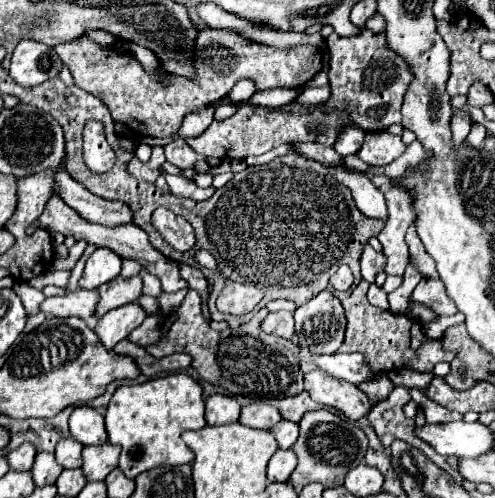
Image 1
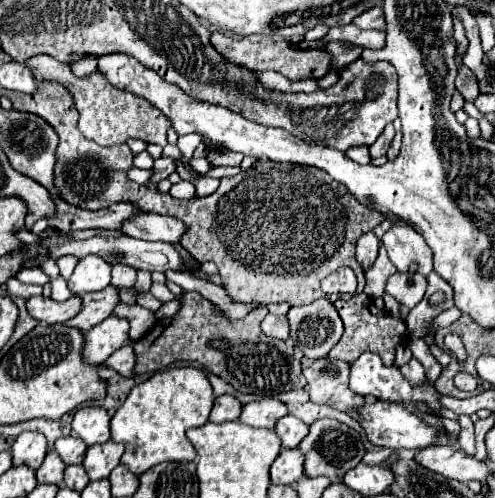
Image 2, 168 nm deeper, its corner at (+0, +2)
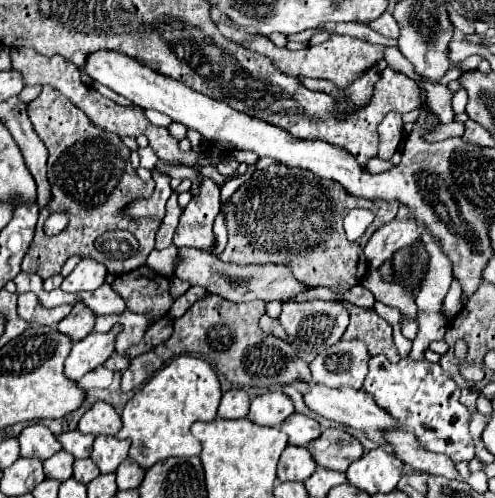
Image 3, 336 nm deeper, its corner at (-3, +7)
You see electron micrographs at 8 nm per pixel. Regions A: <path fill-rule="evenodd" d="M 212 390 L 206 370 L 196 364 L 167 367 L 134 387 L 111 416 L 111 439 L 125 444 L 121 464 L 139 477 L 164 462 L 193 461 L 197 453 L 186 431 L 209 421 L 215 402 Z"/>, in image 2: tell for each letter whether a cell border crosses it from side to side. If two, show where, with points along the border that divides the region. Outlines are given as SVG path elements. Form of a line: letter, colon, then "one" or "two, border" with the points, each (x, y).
A: one

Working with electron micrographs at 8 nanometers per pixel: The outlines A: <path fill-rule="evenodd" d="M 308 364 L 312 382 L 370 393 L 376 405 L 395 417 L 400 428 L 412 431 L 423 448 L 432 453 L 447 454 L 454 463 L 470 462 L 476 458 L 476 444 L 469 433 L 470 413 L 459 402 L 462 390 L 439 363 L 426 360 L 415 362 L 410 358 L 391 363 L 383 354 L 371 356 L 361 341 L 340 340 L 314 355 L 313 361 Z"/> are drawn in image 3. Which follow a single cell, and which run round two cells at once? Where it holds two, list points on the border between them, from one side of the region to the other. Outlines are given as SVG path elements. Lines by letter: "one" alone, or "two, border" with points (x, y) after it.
A: two, border (372, 356), (367, 361), (367, 371), (364, 376), (362, 389)

